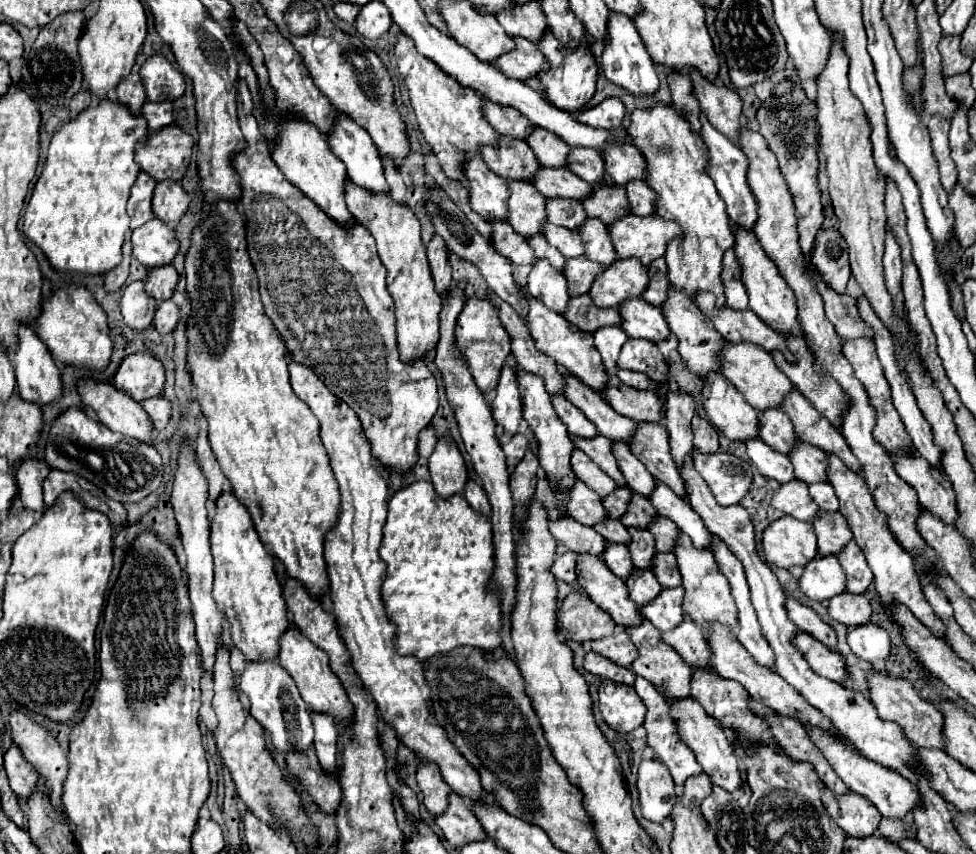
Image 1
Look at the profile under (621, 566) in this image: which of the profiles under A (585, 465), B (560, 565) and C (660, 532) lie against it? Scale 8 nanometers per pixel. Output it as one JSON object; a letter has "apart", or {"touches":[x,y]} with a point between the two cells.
{"A":"apart","B":"apart","C":"apart"}

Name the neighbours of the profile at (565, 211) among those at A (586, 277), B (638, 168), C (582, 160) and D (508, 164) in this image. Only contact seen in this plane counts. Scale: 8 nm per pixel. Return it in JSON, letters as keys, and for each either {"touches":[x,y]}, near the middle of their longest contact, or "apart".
{"A":"apart","B":"apart","C":"apart","D":"apart"}

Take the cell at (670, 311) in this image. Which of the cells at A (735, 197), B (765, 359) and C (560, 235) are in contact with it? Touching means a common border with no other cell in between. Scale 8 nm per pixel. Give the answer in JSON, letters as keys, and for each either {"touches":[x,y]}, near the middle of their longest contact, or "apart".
{"A":"apart","B":{"touches":[721,356]},"C":"apart"}

